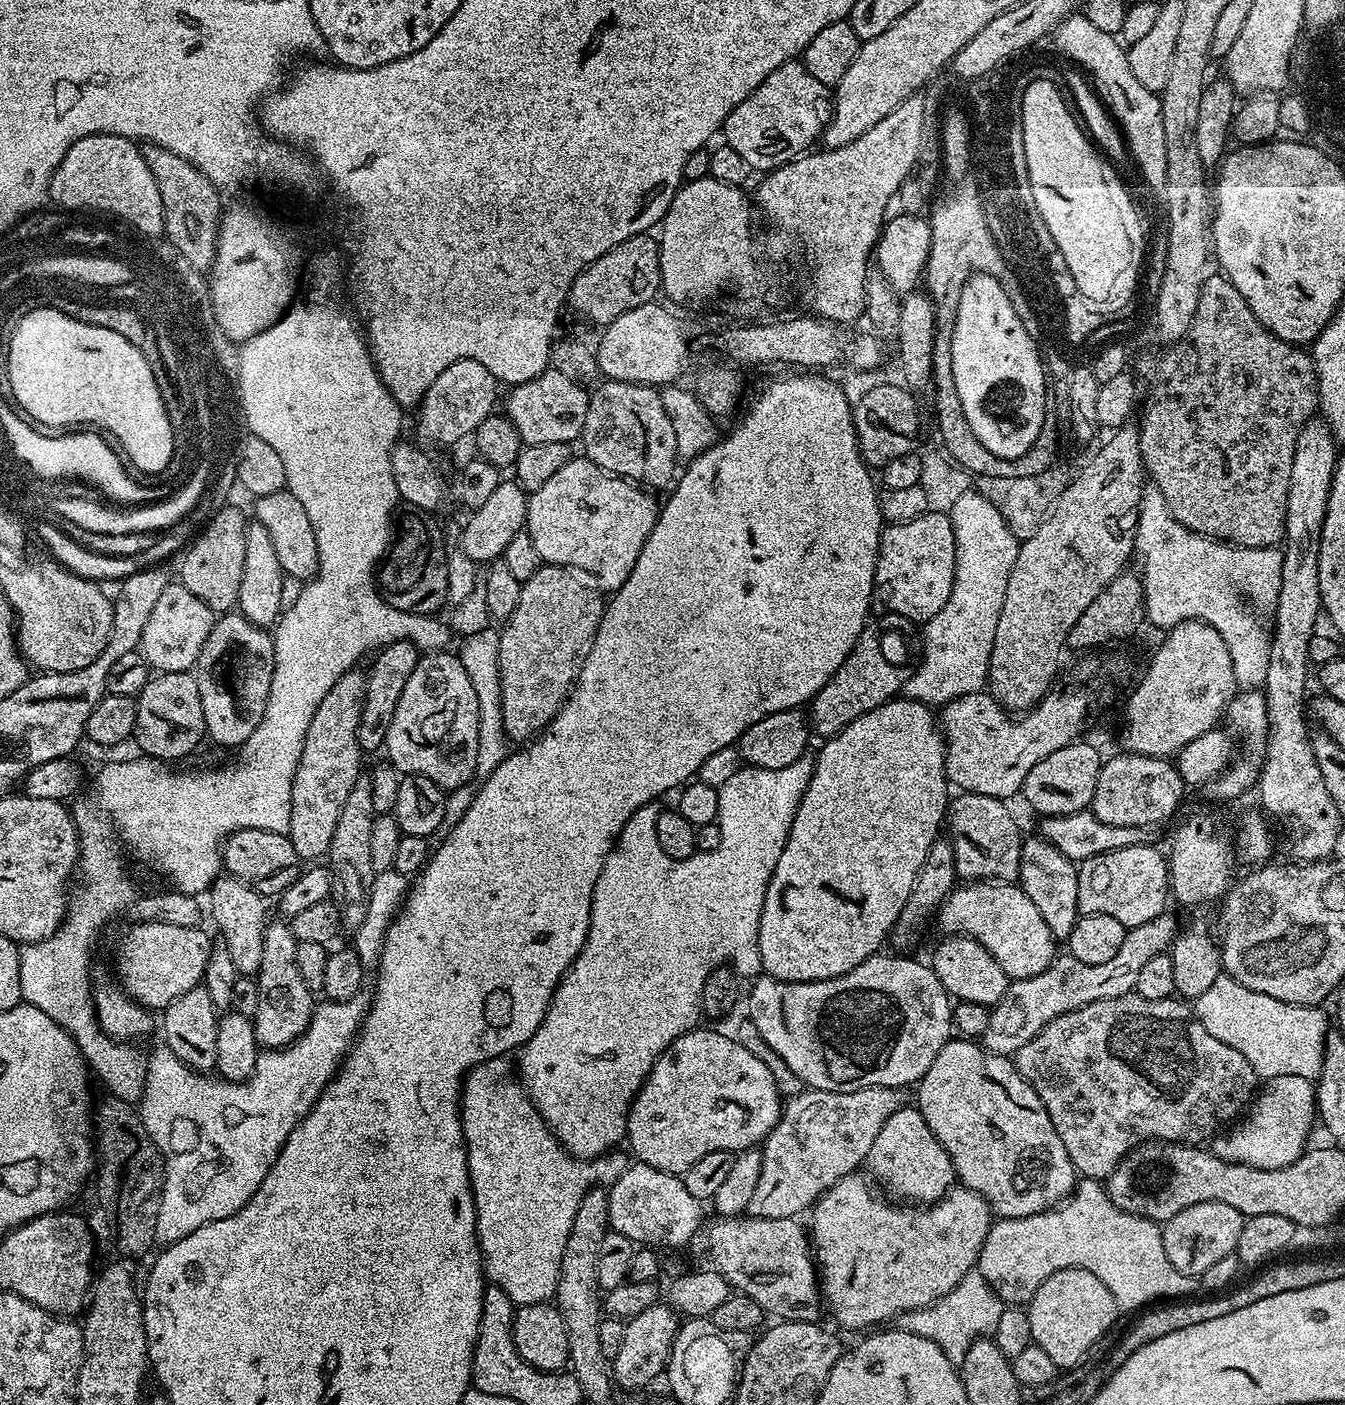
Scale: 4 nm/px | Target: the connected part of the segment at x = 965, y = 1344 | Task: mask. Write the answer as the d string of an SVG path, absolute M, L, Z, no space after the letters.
M973 1270L942 1298L924 1308L916 1308L913 1312L905 1312L899 1317L898 1324L903 1331L913 1332L938 1346L942 1354L951 1364L963 1365L966 1354L975 1340L988 1338L993 1335L998 1326L998 1318L1002 1318L1002 1310L1006 1307L998 1293L980 1276L979 1271Z

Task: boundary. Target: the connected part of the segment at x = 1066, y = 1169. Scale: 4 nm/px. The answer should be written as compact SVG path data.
M953 1038L946 1046L942 1046L942 1050L938 1050L938 1058L934 1058L930 1070L926 1070L926 1074L918 1082L919 1088L920 1093L917 1094L915 1103L920 1109L922 1118L926 1118L926 1126L930 1126L930 1130L934 1130L934 1138L938 1138L938 1142L942 1142L946 1154L950 1154L950 1162L956 1171L956 1180L963 1187L974 1190L980 1195L997 1217L1026 1218L1030 1214L1047 1212L1048 1209L1057 1207L1075 1189L1078 1183L1078 1173L1070 1162L1070 1154L1066 1154L1066 1146L1062 1146L1062 1138L1058 1138L1058 1130L1054 1130L1054 1122L1050 1122L1050 1114L1046 1110L1042 1098L1038 1098L1038 1094L1030 1086L1030 1082L1026 1082L1026 1078L1022 1078L1022 1074L1009 1057L996 1056L992 1052L987 1052L979 1043L973 1042L971 1039Z

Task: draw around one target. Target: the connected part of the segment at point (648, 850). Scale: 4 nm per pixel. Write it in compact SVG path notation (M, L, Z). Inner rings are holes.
M805 754L798 757L790 766L782 766L778 770L766 770L741 766L736 769L725 784L719 785L720 815L718 823L722 830L722 843L718 850L709 852L696 851L690 858L675 860L658 846L658 830L656 829L655 803L647 804L639 808L630 818L630 822L624 824L620 837L616 839L616 846L610 855L605 858L602 866L602 874L592 891L592 905L590 906L590 922L588 923L588 937L582 946L582 950L576 956L576 961L568 967L565 976L560 977L560 984L554 990L550 1006L546 1010L544 1020L534 1030L529 1040L524 1041L519 1049L520 1064L518 1060L518 1079L524 1085L524 1091L532 1099L532 1104L538 1110L544 1123L554 1133L557 1140L571 1156L578 1160L593 1161L603 1157L616 1143L625 1139L628 1131L628 1113L632 1107L636 1093L644 1085L645 1078L650 1074L654 1062L669 1046L682 1034L692 1031L701 1023L702 1013L700 999L702 998L702 986L706 986L706 978L716 968L729 967L737 977L756 978L762 972L762 954L758 946L758 930L760 929L760 915L762 906L766 902L766 890L770 886L770 878L774 874L774 866L778 866L778 858L782 858L782 850L786 846L786 838L790 834L790 826L794 822L794 814L800 805L800 799L804 797L806 786L812 777L811 755Z

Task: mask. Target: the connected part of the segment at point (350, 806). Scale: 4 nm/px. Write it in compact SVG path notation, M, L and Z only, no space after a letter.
M361 778L350 790L342 814L338 814L338 826L334 826L334 838L330 838L326 867L332 877L331 899L340 910L340 927L345 933L355 933L368 909L368 894L372 890L374 873L370 862L370 830L378 815L376 800L372 797L372 784Z

